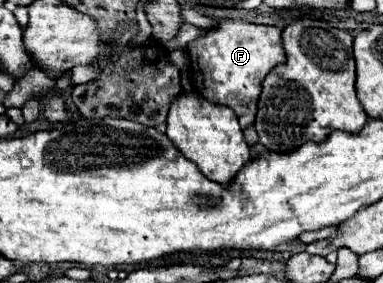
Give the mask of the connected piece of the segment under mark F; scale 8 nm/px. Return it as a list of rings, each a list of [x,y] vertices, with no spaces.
[[[222,21],[214,31],[210,31],[206,37],[196,39],[194,43],[190,43],[186,47],[190,61],[192,61],[192,69],[194,75],[192,83],[196,87],[196,91],[206,97],[212,103],[222,103],[228,105],[236,117],[240,119],[242,127],[248,127],[254,123],[256,117],[256,99],[260,95],[260,83],[264,79],[264,75],[276,65],[284,61],[284,49],[282,49],[282,39],[280,39],[282,29],[280,27],[270,27],[270,25],[254,25],[254,23],[246,23],[246,21]]]

